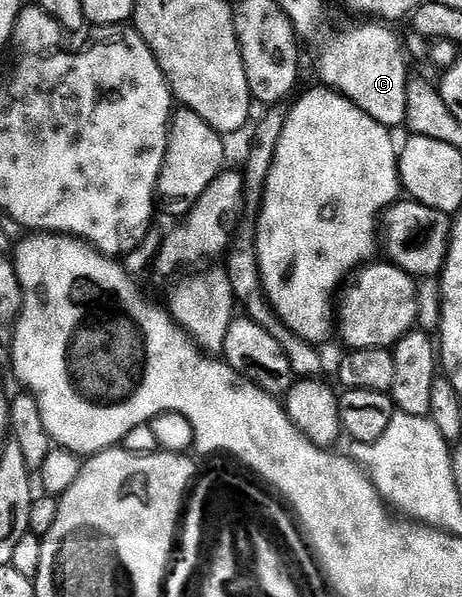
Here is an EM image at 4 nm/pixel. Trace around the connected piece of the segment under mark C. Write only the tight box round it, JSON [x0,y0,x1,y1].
[318,21,412,127]

